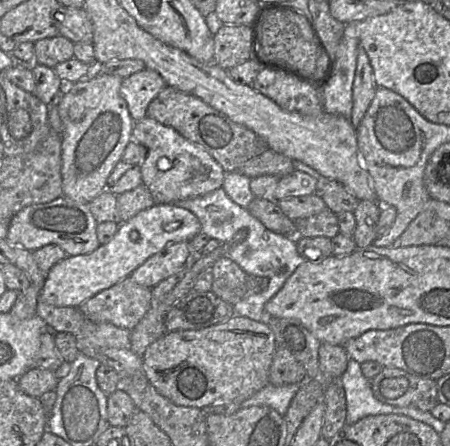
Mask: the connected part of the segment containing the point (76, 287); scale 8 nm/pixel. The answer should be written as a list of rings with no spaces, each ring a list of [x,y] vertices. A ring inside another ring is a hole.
[[[155,203],[119,224],[111,241],[91,253],[67,256],[46,273],[39,300],[57,307],[79,307],[97,293],[112,287],[142,265],[149,257],[174,242],[189,241],[201,232],[201,223],[188,209],[178,204]]]

